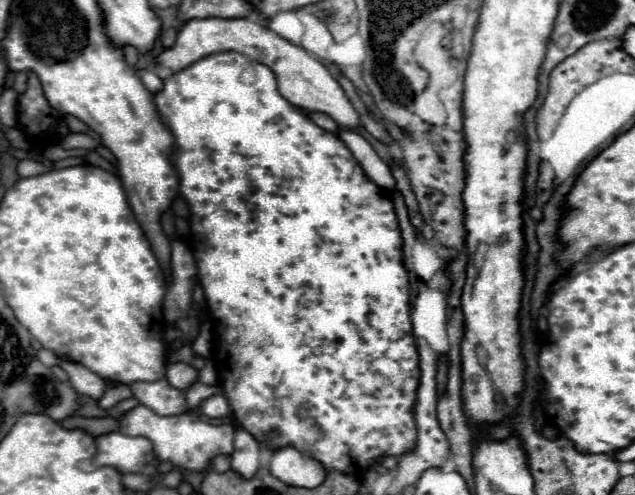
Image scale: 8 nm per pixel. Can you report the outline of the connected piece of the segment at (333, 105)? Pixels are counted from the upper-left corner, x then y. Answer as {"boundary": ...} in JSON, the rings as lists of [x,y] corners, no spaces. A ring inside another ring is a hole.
{"boundary":[[[204,18],[198,22],[186,22],[180,28],[174,46],[158,54],[156,66],[168,68],[174,74],[176,70],[184,70],[184,66],[190,66],[192,62],[198,62],[200,58],[218,52],[238,52],[268,66],[276,74],[280,94],[284,94],[284,98],[288,98],[288,102],[292,102],[294,106],[324,112],[332,116],[340,126],[348,126],[348,128],[360,126],[358,112],[352,108],[350,100],[346,98],[338,80],[332,78],[328,68],[318,58],[308,54],[302,46],[294,46],[292,42],[280,38],[266,26],[258,24],[258,20],[254,18],[234,18],[234,20]]]}

